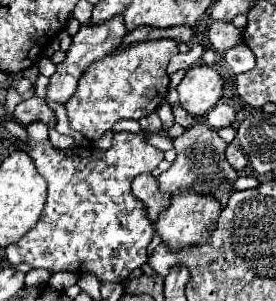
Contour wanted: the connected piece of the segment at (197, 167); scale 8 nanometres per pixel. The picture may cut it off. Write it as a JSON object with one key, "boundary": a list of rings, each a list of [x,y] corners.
{"boundary":[[[194,124],[182,136],[174,138],[174,148],[176,148],[178,156],[176,156],[174,164],[170,166],[170,170],[160,174],[160,178],[158,178],[160,190],[172,194],[176,190],[192,188],[198,194],[210,194],[210,196],[222,200],[224,196],[230,194],[232,182],[238,178],[238,172],[232,170],[232,166],[226,162],[226,156],[224,156],[226,146],[228,144],[218,136],[218,130],[214,130],[206,124]]]}

